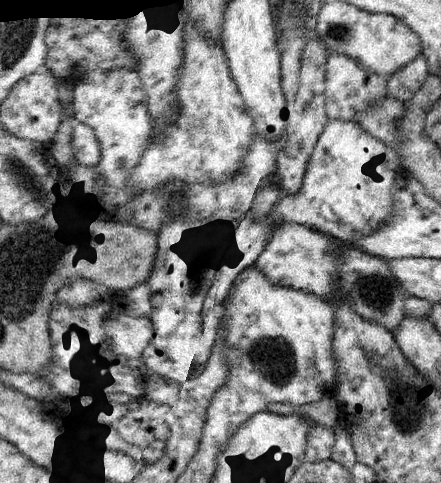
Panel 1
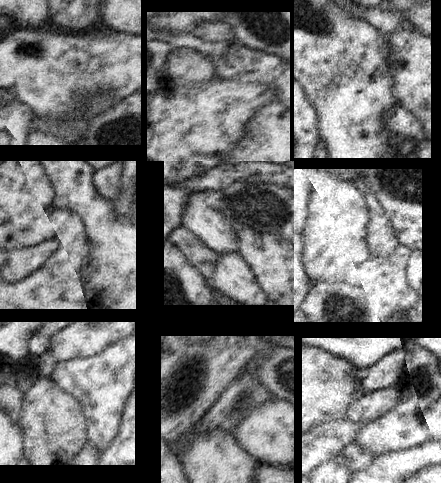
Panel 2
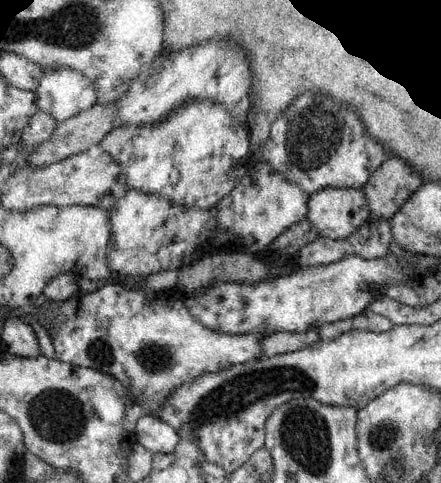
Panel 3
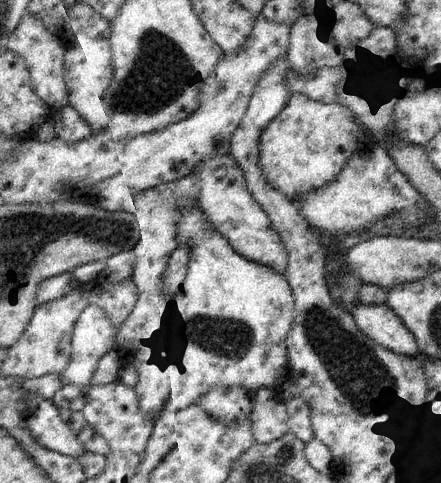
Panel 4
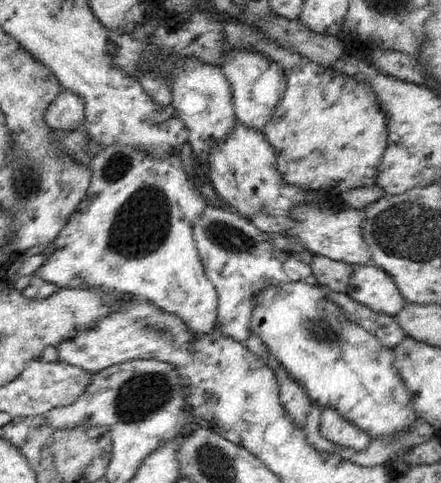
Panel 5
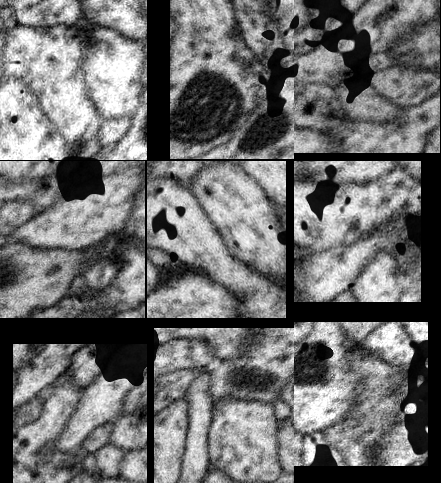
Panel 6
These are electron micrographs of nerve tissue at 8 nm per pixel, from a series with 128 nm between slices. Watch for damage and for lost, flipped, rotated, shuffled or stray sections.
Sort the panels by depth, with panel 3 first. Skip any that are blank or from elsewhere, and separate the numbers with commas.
3, 5, 2, 6, 4, 1

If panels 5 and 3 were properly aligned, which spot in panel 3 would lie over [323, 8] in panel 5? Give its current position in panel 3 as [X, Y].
[78, 89]

